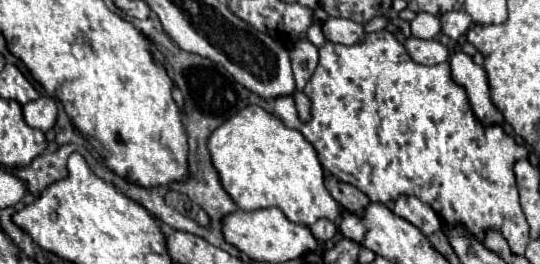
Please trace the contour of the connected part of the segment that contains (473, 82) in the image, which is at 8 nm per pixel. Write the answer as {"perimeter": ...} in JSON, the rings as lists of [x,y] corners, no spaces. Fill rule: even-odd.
{"perimeter":[[[456,52],[450,58],[450,66],[452,66],[452,78],[460,86],[466,88],[472,110],[480,118],[480,122],[504,126],[504,116],[492,106],[490,92],[488,92],[488,78],[486,78],[484,68],[474,64],[474,60],[464,52]]]}

